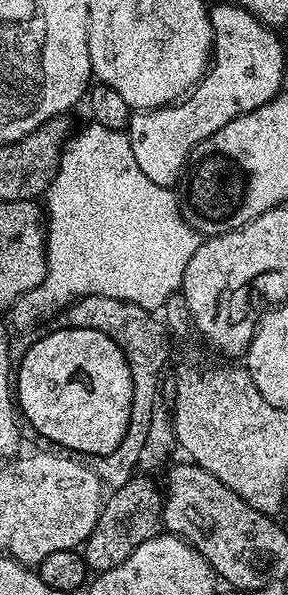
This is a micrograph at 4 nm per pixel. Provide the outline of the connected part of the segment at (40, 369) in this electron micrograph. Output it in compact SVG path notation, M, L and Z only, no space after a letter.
M54 328L51 334L46 334L43 338L34 338L16 366L16 406L21 417L32 423L39 432L40 438L47 438L55 447L63 446L63 448L58 448L66 452L73 452L78 456L86 456L82 454L90 454L90 456L108 454L116 449L125 434L132 430L130 417L134 414L134 401L136 401L136 395L133 392L132 374L129 371L128 360L115 340L109 339L103 332L93 331L89 328Z

